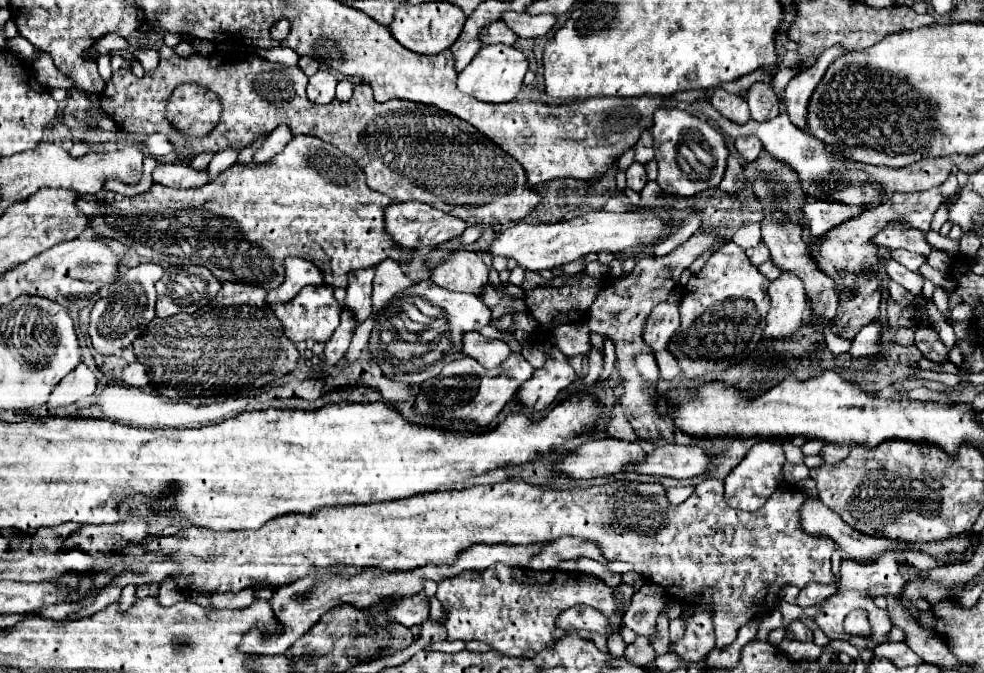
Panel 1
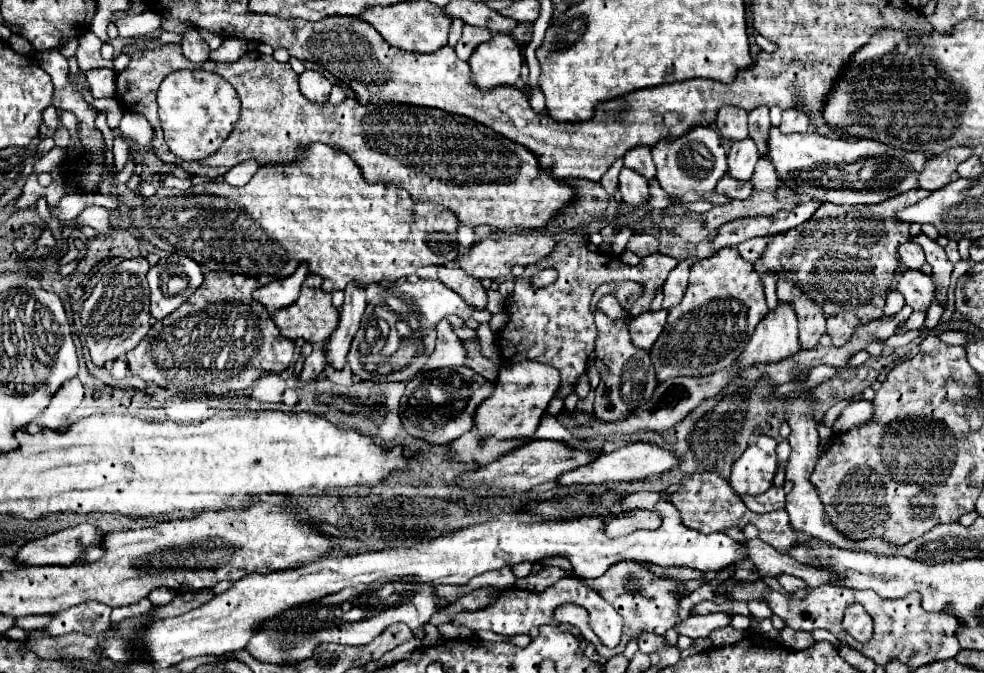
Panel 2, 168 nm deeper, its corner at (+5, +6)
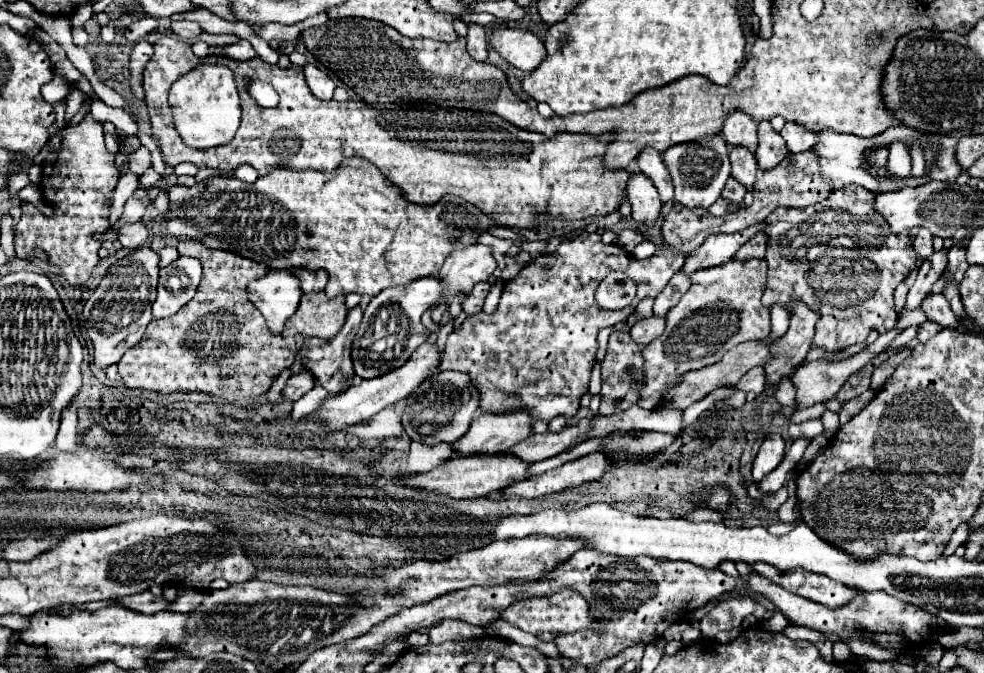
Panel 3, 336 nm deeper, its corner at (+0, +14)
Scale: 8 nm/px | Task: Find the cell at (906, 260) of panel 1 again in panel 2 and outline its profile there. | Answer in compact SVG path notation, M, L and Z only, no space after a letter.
M906 242L906 244L898 246L898 256L900 256L900 262L912 270L918 270L924 264L924 252L914 242Z

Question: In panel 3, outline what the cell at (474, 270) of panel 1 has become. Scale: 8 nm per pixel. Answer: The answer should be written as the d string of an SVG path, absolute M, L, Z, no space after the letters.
M479 282L479 284L475 284L473 292L463 298L463 312L467 316L473 316L473 314L477 314L483 308L483 300L485 300L489 288L491 288L489 282Z

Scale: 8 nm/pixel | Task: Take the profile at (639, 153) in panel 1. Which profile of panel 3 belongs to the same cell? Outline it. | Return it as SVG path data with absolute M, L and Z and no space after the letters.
M645 148L645 150L639 154L639 158L635 160L635 164L637 164L637 168L639 168L645 176L649 176L649 178L653 180L653 186L657 188L661 202L663 202L663 204L671 202L671 200L673 200L673 184L671 184L669 172L667 172L667 168L665 168L665 164L663 164L663 160L661 160L661 154L655 152L653 148Z

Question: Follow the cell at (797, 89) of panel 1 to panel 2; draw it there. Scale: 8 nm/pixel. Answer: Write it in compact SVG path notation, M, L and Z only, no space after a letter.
M792 108L782 112L782 132L812 132L810 130L810 116L802 112L802 108Z

